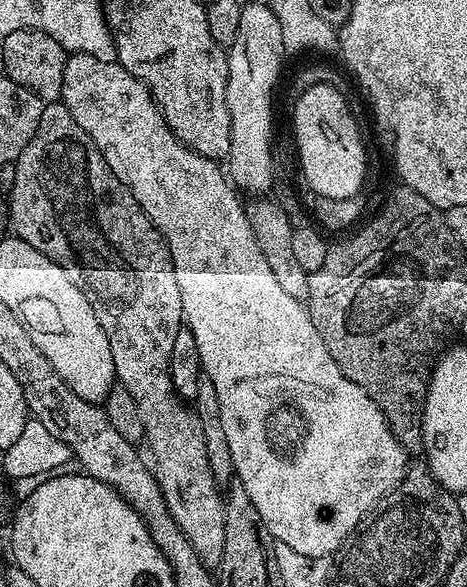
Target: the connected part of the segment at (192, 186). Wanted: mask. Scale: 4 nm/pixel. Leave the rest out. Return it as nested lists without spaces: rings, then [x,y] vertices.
[[[73,53],[68,56],[65,63],[61,103],[67,108],[77,127],[81,127],[81,131],[89,135],[93,144],[103,154],[108,155],[112,171],[119,176],[121,183],[133,195],[133,199],[137,199],[147,218],[155,224],[155,230],[167,242],[171,262],[177,271],[177,287],[181,291],[181,307],[186,328],[191,329],[193,339],[197,339],[199,363],[205,376],[213,381],[214,390],[217,391],[222,430],[225,431],[226,442],[229,443],[234,476],[245,487],[249,499],[253,499],[253,507],[257,507],[265,527],[276,541],[285,543],[285,547],[293,547],[293,551],[301,551],[301,555],[331,557],[338,553],[343,540],[361,524],[364,515],[382,497],[392,493],[407,473],[409,455],[403,450],[401,443],[393,439],[393,431],[389,431],[389,423],[385,423],[381,407],[377,407],[377,403],[373,403],[373,399],[369,399],[369,395],[365,395],[365,391],[361,391],[357,383],[345,379],[341,367],[333,363],[333,355],[329,355],[329,347],[325,347],[321,335],[317,335],[317,327],[313,327],[313,319],[307,313],[306,304],[293,299],[293,295],[285,295],[284,289],[277,284],[273,271],[269,271],[269,263],[265,263],[265,255],[261,255],[261,247],[257,247],[257,239],[253,239],[253,227],[249,227],[244,202],[239,202],[240,194],[233,188],[224,170],[222,173],[216,162],[193,152],[190,147],[181,144],[175,138],[173,131],[165,123],[163,112],[151,98],[147,86],[141,84],[132,73],[125,71],[118,63],[101,63],[101,59],[93,59],[93,55],[88,53]]]

